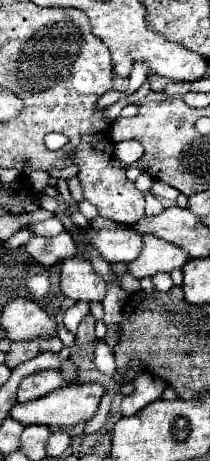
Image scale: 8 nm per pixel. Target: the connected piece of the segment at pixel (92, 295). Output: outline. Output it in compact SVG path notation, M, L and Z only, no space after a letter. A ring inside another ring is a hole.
M67 258L61 266L61 290L73 300L103 300L105 298L105 280L95 272L93 264L83 258Z

